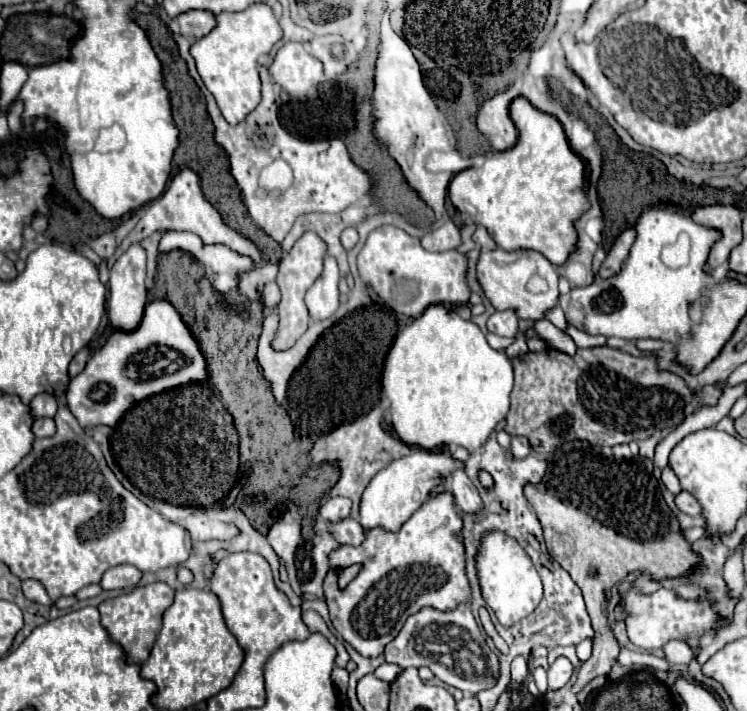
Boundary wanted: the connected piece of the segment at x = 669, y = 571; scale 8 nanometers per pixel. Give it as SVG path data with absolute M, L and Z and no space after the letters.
M564 443L558 447L552 457L548 459L548 473L544 483L540 485L526 485L524 495L534 507L546 537L548 553L570 573L570 577L578 583L584 593L586 609L592 621L594 637L592 637L592 655L580 667L576 683L572 685L574 691L580 691L588 681L598 675L606 675L612 669L612 663L618 657L620 647L614 638L614 633L606 617L608 605L608 591L618 587L632 571L640 571L654 581L662 579L690 579L692 575L702 571L702 557L692 549L686 541L676 515L666 505L658 481L654 479L652 461L644 457L634 459L616 459L608 455L608 447L590 447L586 443Z

